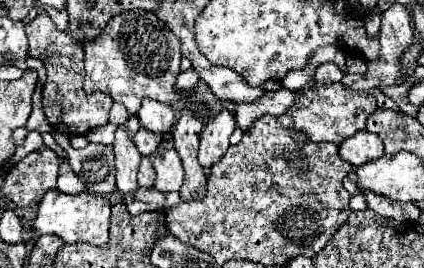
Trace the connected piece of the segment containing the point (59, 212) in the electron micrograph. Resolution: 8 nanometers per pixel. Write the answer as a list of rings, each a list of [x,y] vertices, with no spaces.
[[[49,190],[39,202],[37,220],[33,228],[37,230],[37,234],[55,234],[63,242],[87,242],[93,246],[103,246],[109,240],[109,212],[111,204],[103,196],[91,192],[69,196],[59,190]]]

